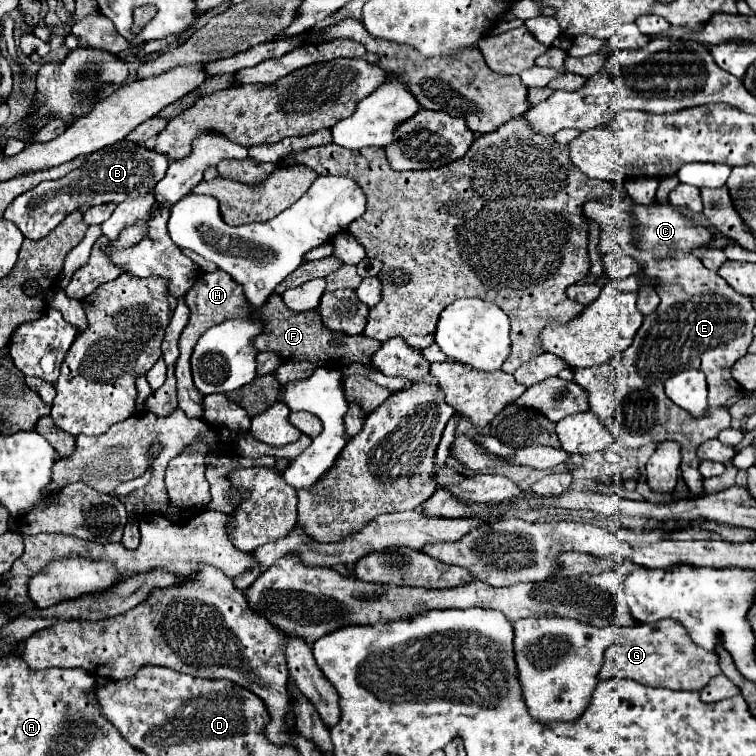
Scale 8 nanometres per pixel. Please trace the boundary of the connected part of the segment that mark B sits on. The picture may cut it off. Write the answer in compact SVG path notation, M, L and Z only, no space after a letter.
M120 141L110 149L100 149L84 159L82 167L70 171L66 177L56 181L46 181L32 191L22 193L16 197L6 213L4 219L18 225L24 237L28 239L42 239L46 237L56 225L60 225L74 209L84 209L102 205L102 203L118 203L124 197L142 197L154 189L154 185L166 175L168 157L142 149L140 145L130 145L128 141Z

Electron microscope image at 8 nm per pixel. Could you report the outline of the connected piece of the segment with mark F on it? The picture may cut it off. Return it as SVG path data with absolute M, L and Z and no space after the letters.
M274 293L270 301L262 307L262 319L266 319L266 333L256 339L258 351L274 351L280 353L284 361L312 361L318 367L342 369L350 363L370 363L372 355L380 349L380 341L364 337L364 335L346 335L340 331L330 331L322 319L318 309L308 309L302 313L290 311L282 297Z

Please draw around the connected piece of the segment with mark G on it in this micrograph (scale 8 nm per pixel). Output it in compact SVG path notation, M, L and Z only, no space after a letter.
M662 619L650 625L622 627L620 639L604 653L604 665L598 673L598 679L632 679L650 687L700 691L714 675L720 673L718 655L714 651L698 647L678 621Z

